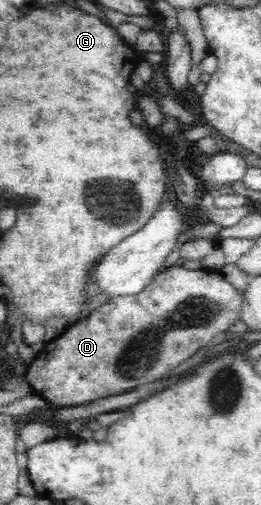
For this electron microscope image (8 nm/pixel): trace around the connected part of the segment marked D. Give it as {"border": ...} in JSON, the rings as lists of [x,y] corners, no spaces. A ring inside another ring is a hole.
{"border":[[[179,263],[171,265],[159,274],[156,274],[153,280],[137,294],[124,295],[119,298],[111,299],[109,303],[103,304],[93,310],[93,314],[90,314],[85,322],[81,322],[81,324],[69,328],[61,338],[49,342],[49,344],[43,348],[43,352],[41,352],[39,356],[36,356],[29,365],[29,369],[26,370],[24,374],[25,381],[33,393],[37,394],[51,406],[57,408],[80,407],[95,400],[101,400],[101,398],[109,398],[111,396],[131,392],[135,390],[135,388],[139,388],[139,386],[151,384],[164,379],[166,374],[171,373],[174,369],[180,366],[180,364],[199,353],[203,347],[211,344],[211,340],[213,340],[215,336],[219,333],[226,332],[230,326],[233,326],[239,320],[243,303],[244,292],[235,289],[233,285],[227,281],[223,272],[206,270],[205,268],[191,271],[181,267]]]}

